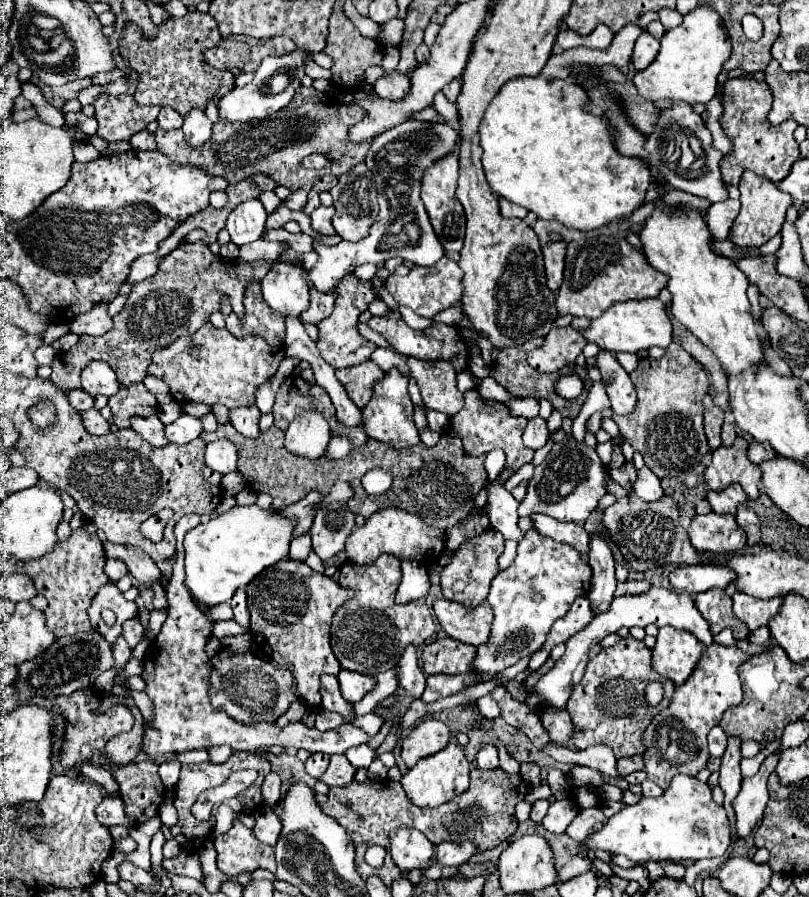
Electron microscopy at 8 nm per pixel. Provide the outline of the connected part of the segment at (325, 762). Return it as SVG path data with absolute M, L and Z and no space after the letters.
M315 753L305 762L305 770L309 775L319 780L330 763L330 755Z

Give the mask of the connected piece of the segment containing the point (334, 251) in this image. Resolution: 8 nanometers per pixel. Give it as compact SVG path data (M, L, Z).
M409 119L407 123L401 123L399 127L393 127L393 131L385 131L371 141L365 161L371 167L379 187L379 215L375 227L371 227L371 233L357 243L339 243L335 247L327 247L313 239L312 246L319 253L319 259L309 271L309 281L319 293L335 293L339 281L363 263L381 265L391 257L399 257L413 265L431 267L445 255L445 249L429 223L423 201L419 199L419 179L423 175L423 167L429 167L435 163L435 159L441 159L455 147L455 139L457 131L447 123Z

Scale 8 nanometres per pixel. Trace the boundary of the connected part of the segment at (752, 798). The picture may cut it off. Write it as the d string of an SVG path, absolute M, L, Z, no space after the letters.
M781 753L769 755L759 773L753 777L747 777L741 781L741 791L733 801L735 809L735 837L737 839L747 839L753 833L753 827L759 823L763 817L763 809L769 799L767 791L767 777L775 769L775 763L779 761Z

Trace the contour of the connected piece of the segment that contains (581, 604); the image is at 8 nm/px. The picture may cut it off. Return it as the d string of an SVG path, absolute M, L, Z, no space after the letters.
M579 597L575 599L575 603L571 605L571 609L553 623L547 643L543 645L543 649L551 649L557 643L565 643L571 635L579 633L589 621L593 619L593 611L591 611L591 603L587 597Z

